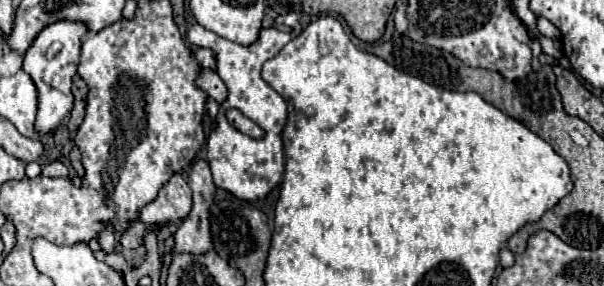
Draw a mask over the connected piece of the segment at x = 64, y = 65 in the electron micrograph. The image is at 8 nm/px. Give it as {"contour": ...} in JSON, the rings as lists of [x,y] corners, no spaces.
{"contour":[[[63,20],[63,22],[51,24],[49,28],[41,30],[41,36],[37,36],[37,40],[25,52],[23,70],[31,76],[31,80],[37,86],[37,94],[39,94],[35,128],[37,128],[37,134],[41,134],[41,136],[53,134],[73,108],[71,78],[77,74],[81,40],[85,34],[87,34],[87,28],[83,24],[73,24],[73,22]]]}

